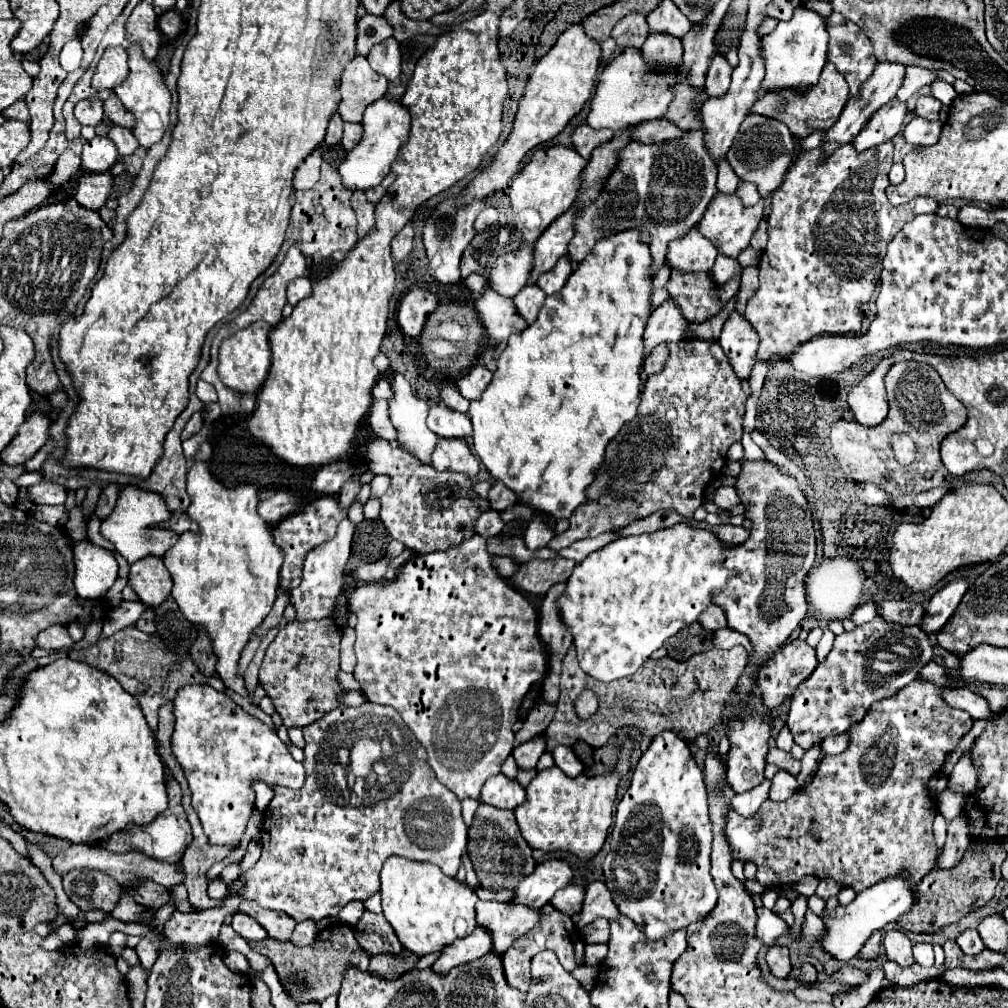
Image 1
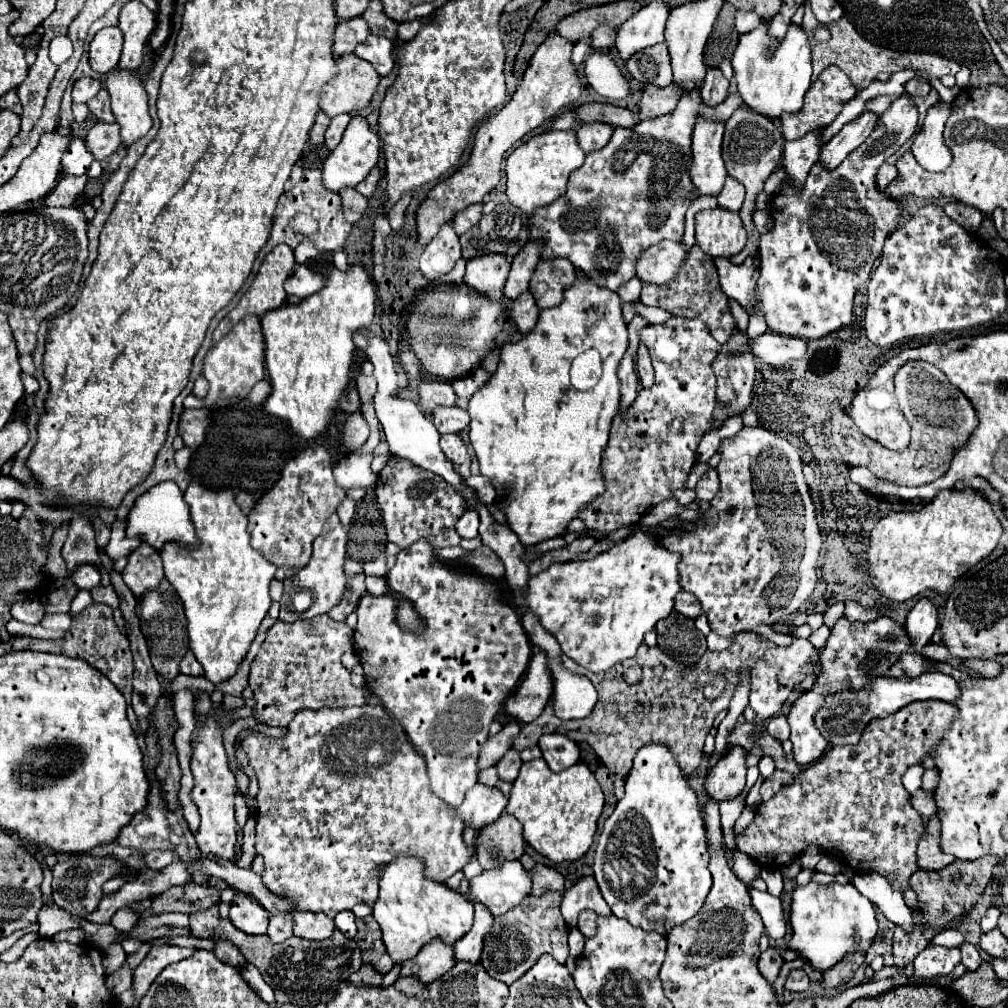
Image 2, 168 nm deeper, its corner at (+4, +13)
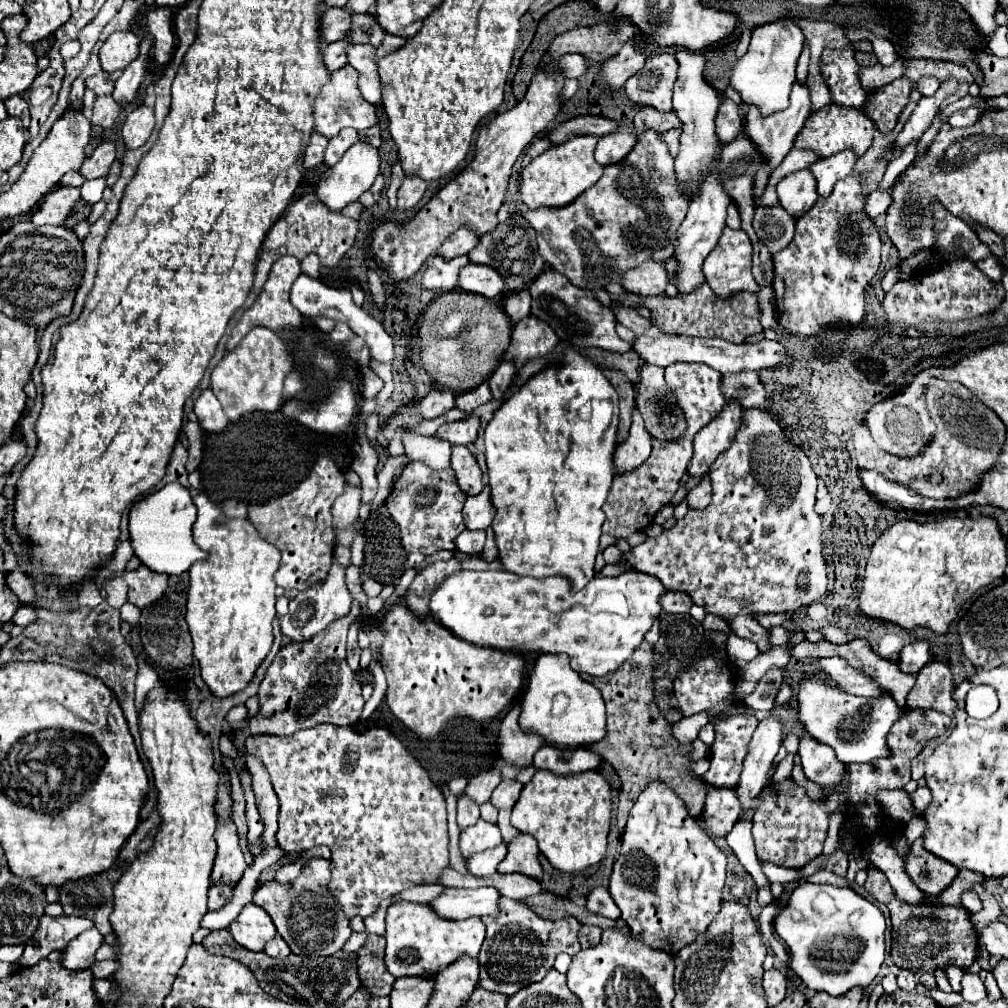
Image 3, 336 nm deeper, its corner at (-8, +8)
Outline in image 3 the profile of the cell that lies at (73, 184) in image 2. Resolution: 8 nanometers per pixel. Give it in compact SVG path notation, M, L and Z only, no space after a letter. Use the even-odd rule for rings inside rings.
M56 188L50 194L46 194L38 206L38 210L32 214L34 226L54 224L60 226L68 218L74 202L80 200L80 188Z

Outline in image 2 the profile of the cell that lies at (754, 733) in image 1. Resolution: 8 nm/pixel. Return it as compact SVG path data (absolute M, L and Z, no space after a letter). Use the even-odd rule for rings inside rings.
M740 745L730 747L730 751L716 763L712 773L706 777L706 789L716 801L732 799L746 785L746 749Z

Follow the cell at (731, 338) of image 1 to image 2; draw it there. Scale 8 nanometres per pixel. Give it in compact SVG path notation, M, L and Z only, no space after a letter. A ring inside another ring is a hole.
M736 327L736 333L722 345L722 351L712 363L712 369L718 379L718 399L724 407L716 409L716 427L720 427L730 415L746 409L750 405L754 375L756 375L756 361L752 353L732 353L732 349L740 349L748 341L748 335Z

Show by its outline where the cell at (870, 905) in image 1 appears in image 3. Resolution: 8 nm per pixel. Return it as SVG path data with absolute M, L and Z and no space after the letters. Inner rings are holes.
M800 884L788 898L788 904L784 910L780 910L780 914L774 918L774 932L778 934L778 938L784 942L788 954L790 954L790 970L794 970L794 974L810 988L810 990L816 990L816 992L826 992L826 994L832 994L832 996L840 996L840 994L846 994L848 990L852 990L854 986L870 986L872 980L878 976L880 972L880 966L884 962L884 954L886 954L886 946L884 946L884 930L886 930L886 920L882 916L882 912L872 904L868 902L866 898L862 898L860 894L856 894L852 888L840 888L840 886L830 886L830 884ZM834 936L844 936L848 940L856 940L858 946L860 946L860 952L858 952L858 960L856 962L846 962L844 964L834 964L830 962L832 966L836 966L838 972L826 972L822 970L822 960L818 958L812 958L810 956L810 948L818 946L818 944L832 944Z

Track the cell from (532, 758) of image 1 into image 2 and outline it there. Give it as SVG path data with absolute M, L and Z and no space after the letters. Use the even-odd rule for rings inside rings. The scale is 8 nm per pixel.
M508 749L508 753L498 761L498 775L500 775L500 779L514 781L514 779L518 777L520 767L522 767L520 751L516 751L516 749Z

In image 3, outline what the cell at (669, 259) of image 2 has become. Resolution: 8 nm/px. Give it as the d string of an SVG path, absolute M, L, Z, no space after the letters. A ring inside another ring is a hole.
M652 260L636 266L634 270L626 270L622 278L622 288L638 296L658 296L666 290L666 284L668 278L664 264Z

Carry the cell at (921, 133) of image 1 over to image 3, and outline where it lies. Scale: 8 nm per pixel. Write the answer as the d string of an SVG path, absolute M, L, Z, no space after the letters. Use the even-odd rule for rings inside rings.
M966 108L966 110L958 110L948 118L948 124L952 128L964 128L964 126L972 126L978 122L982 110L980 108Z

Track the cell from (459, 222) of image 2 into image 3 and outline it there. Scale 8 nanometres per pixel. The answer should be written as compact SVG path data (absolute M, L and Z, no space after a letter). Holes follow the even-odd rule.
M460 228L450 238L444 240L444 244L438 248L436 256L444 258L444 260L452 260L456 256L464 256L476 246L476 242L478 242L478 238L476 238L474 232L470 232L468 228Z

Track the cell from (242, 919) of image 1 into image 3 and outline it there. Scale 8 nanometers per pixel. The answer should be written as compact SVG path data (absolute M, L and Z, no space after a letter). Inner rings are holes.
M246 904L228 930L236 944L252 952L260 952L264 944L276 936L274 922L256 904Z

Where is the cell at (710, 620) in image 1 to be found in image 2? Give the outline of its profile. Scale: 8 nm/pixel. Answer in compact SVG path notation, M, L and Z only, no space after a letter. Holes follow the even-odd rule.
M688 591L678 593L674 601L676 601L676 611L682 613L682 615L686 615L686 617L696 619L702 613L700 601L696 601L696 597L692 597L692 593L688 593Z

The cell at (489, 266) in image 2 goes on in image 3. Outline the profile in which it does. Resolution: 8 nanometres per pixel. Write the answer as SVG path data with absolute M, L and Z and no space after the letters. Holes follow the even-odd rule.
M470 262L460 270L458 288L486 298L496 298L504 292L504 280L500 278L500 274L496 274L496 270Z

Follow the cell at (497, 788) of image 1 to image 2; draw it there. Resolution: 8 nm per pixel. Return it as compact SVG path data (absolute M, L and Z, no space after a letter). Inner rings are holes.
M476 783L468 793L464 803L458 807L458 815L462 821L472 823L476 831L484 825L496 821L506 807L506 795L498 787L490 787L484 783Z

